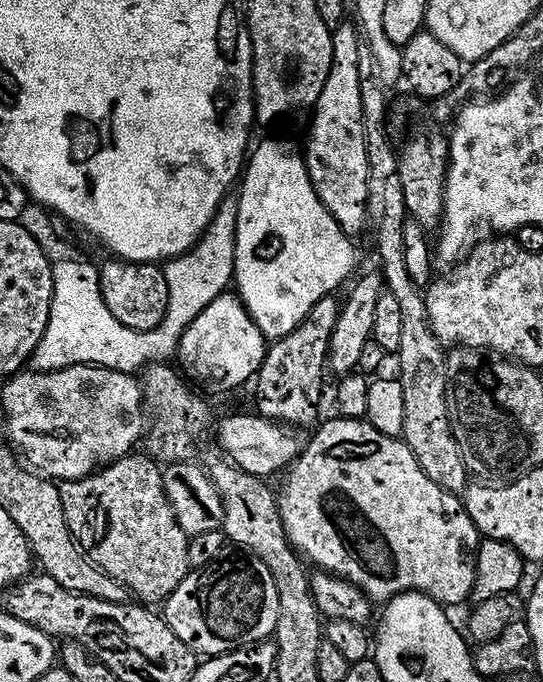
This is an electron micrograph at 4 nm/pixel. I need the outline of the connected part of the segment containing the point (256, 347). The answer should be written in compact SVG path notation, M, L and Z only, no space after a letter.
M231 295L218 297L181 338L179 367L184 376L197 385L221 384L224 388L240 388L248 379L251 381L263 366L265 333L260 331L239 299Z

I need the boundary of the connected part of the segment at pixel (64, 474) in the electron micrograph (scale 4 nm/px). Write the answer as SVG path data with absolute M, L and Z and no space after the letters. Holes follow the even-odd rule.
M99 366L67 368L57 372L24 370L5 384L8 385L2 396L4 408L10 415L20 419L15 422L14 432L10 434L13 445L22 453L27 465L53 481L67 482L91 476L101 466L111 463L118 450L122 454L126 453L144 436L144 389L141 381L127 372L113 372ZM28 386L40 386L41 390L30 397Z

